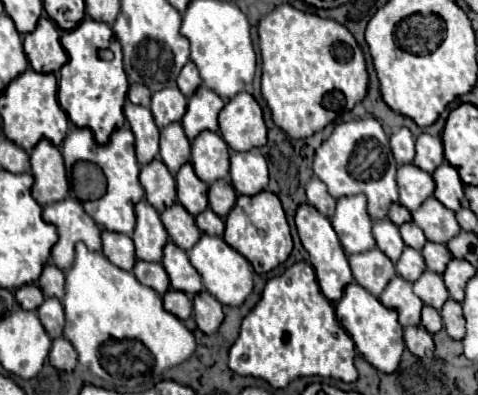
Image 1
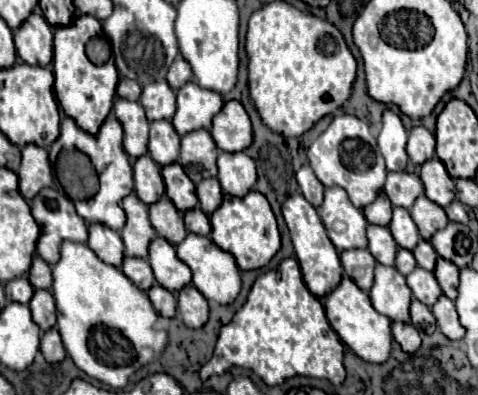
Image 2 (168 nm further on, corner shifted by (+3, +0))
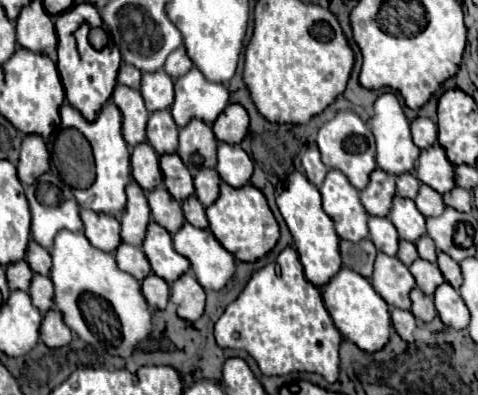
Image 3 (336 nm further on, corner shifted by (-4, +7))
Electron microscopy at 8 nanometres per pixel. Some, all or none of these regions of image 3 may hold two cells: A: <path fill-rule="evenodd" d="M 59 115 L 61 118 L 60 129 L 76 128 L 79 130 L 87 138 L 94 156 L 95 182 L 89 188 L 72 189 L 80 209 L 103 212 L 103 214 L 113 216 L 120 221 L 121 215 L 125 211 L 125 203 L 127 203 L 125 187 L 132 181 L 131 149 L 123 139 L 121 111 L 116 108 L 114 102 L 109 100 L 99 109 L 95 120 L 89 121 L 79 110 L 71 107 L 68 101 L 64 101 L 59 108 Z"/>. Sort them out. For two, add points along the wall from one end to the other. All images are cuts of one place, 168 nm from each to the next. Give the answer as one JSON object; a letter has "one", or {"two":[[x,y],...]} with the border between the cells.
{"A":"one"}

